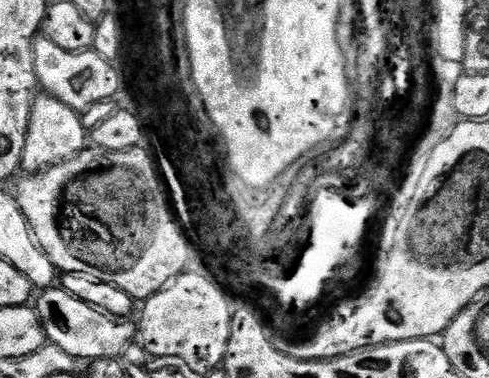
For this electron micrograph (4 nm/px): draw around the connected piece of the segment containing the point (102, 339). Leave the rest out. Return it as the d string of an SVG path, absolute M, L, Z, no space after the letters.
M50 286L36 300L35 307L43 322L46 341L76 357L78 361L121 358L135 342L135 324L132 319L109 316L103 310L75 298L75 294L68 292L64 286Z

